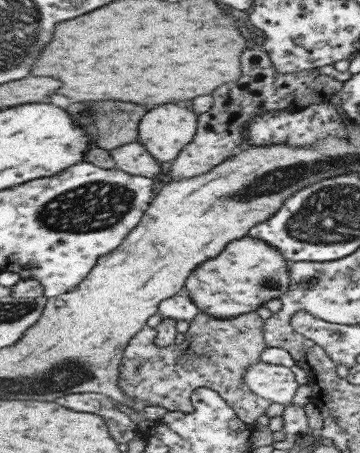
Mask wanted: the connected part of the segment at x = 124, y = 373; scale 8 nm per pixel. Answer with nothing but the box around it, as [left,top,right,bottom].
[118,311,272,424]

